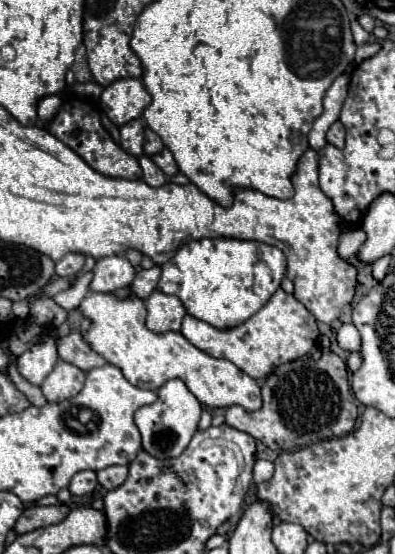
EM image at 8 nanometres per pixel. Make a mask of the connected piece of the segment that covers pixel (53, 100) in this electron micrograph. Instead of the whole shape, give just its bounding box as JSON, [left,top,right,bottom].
[39,95,61,123]

